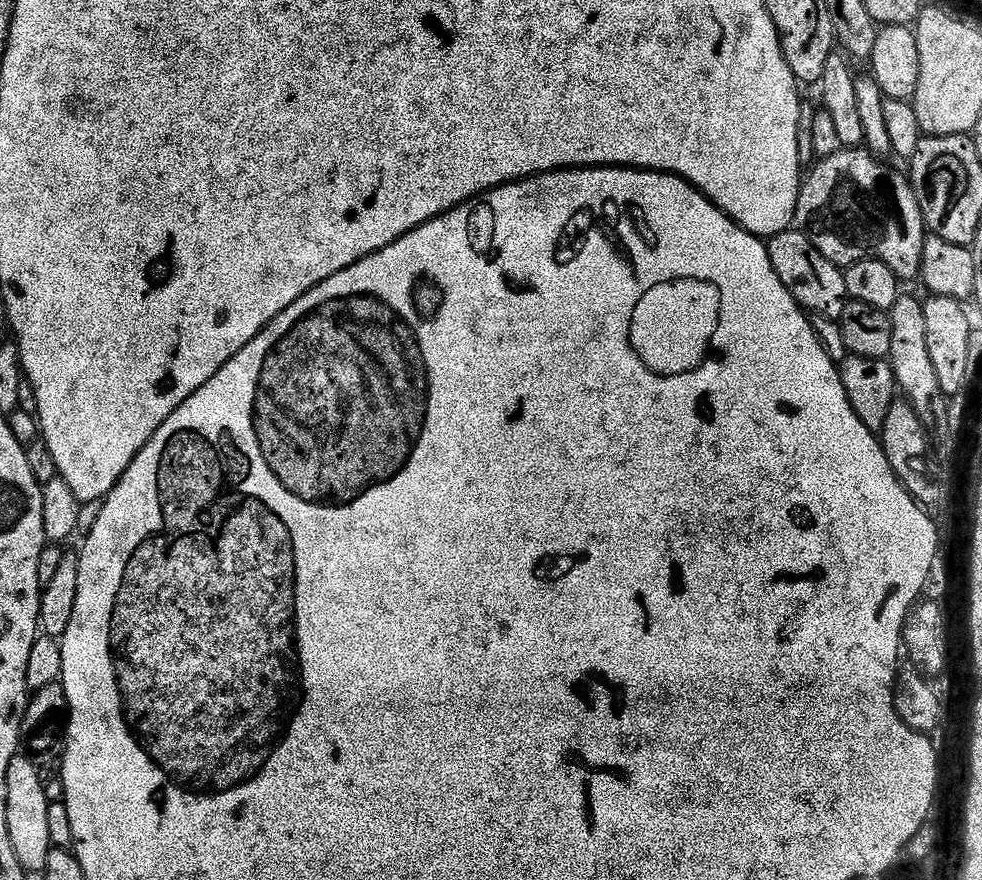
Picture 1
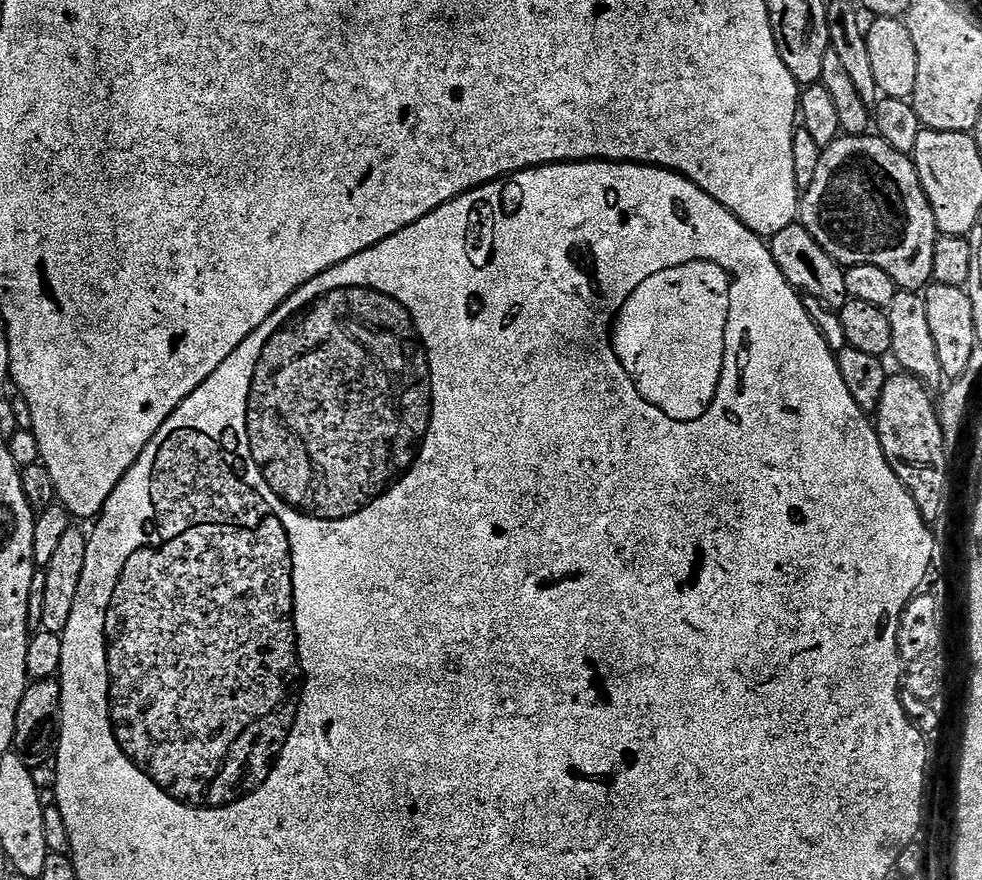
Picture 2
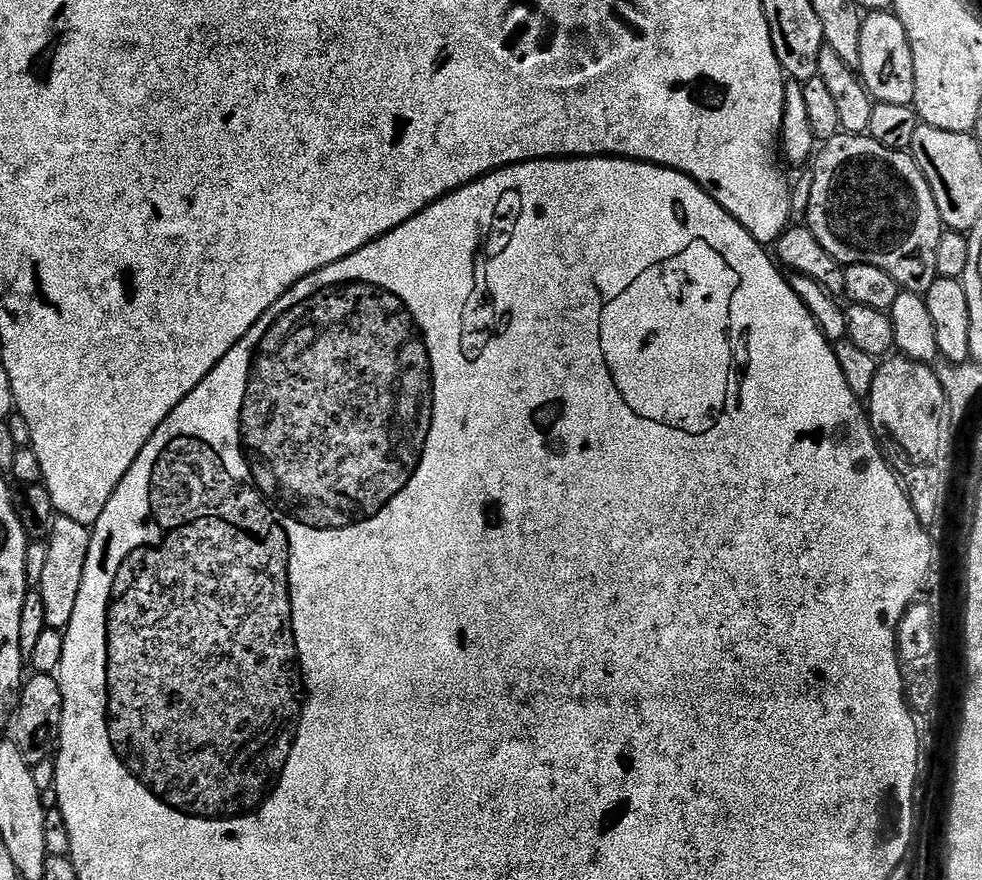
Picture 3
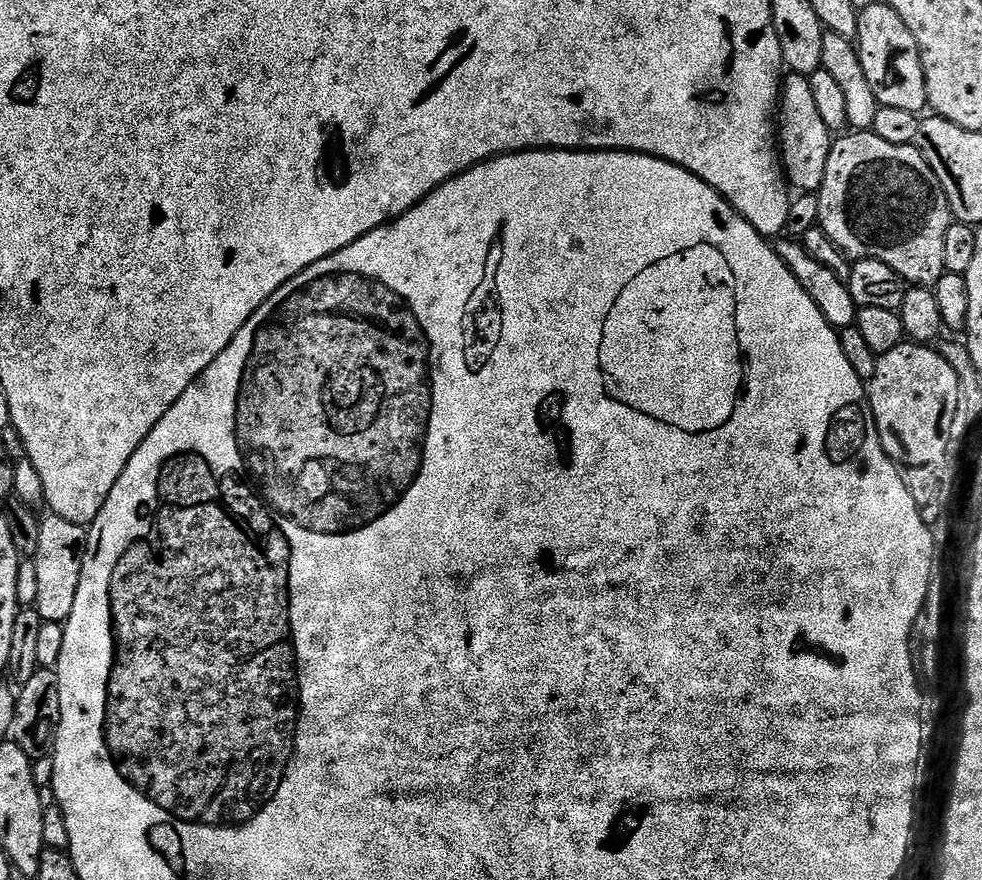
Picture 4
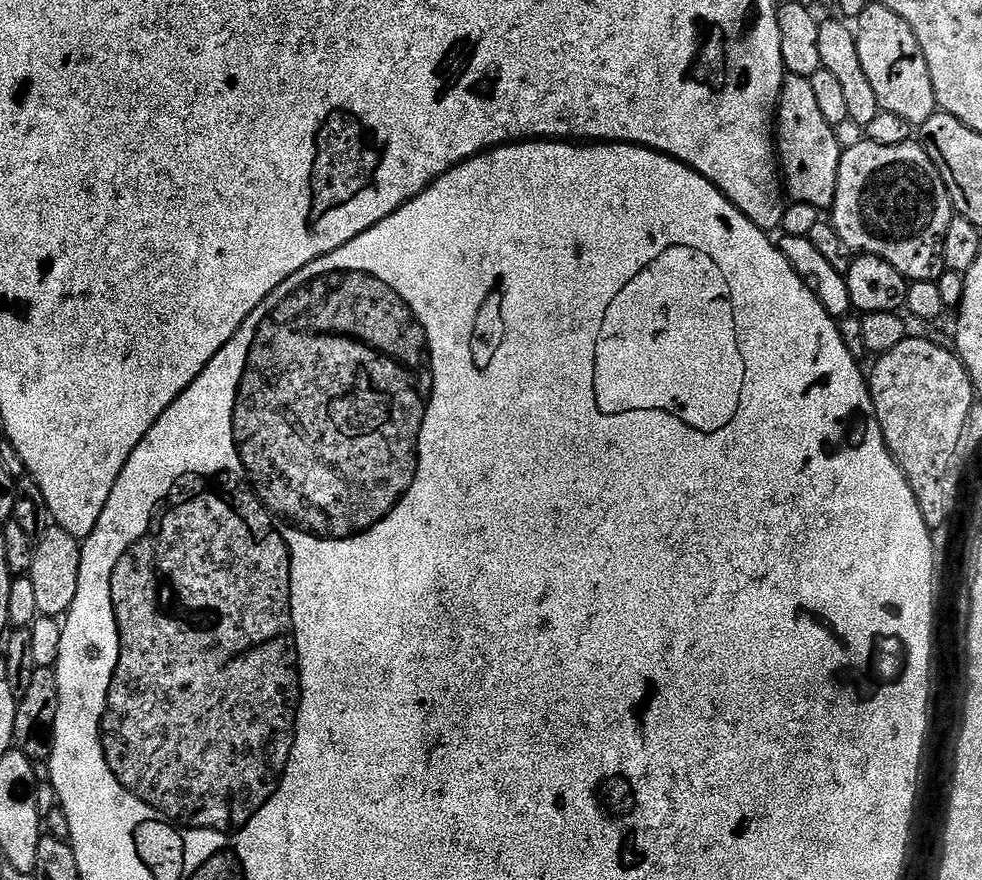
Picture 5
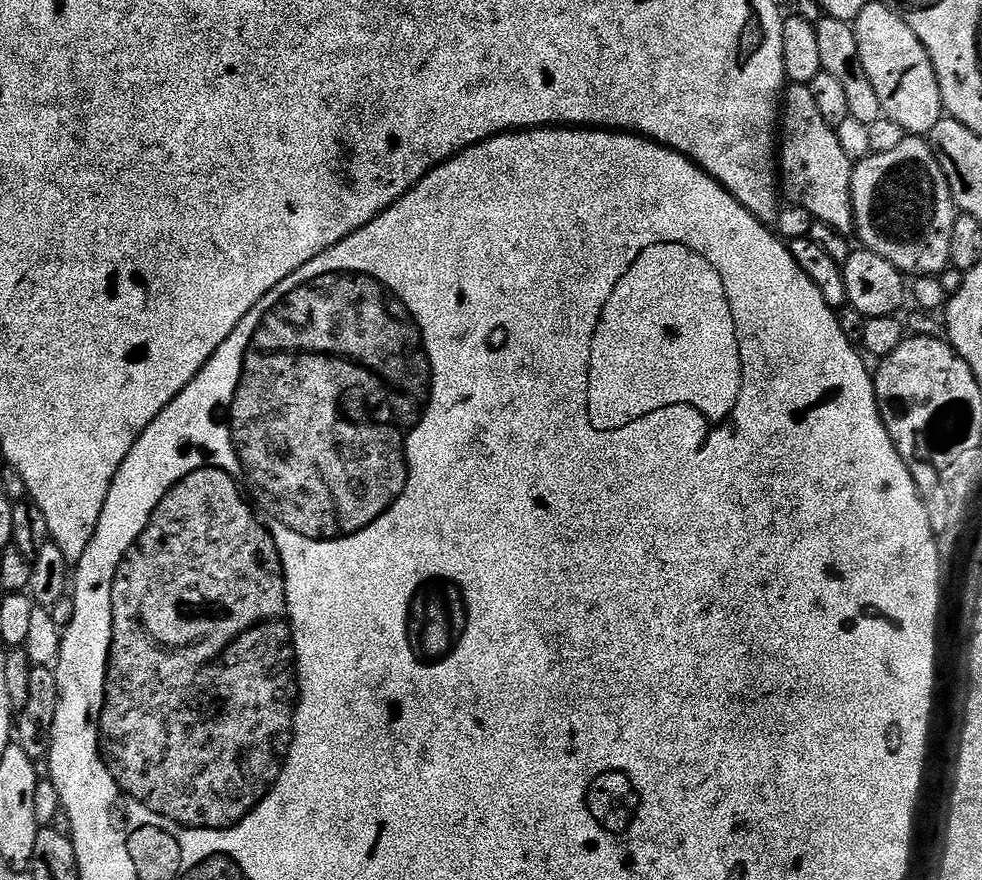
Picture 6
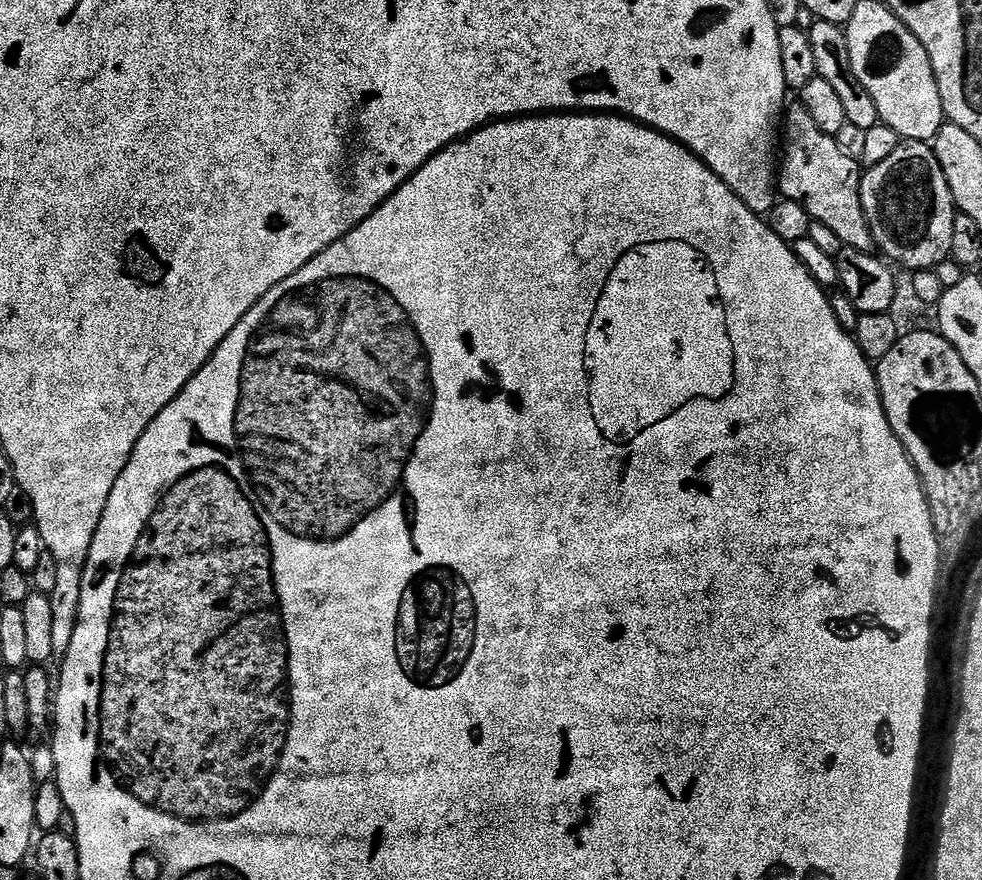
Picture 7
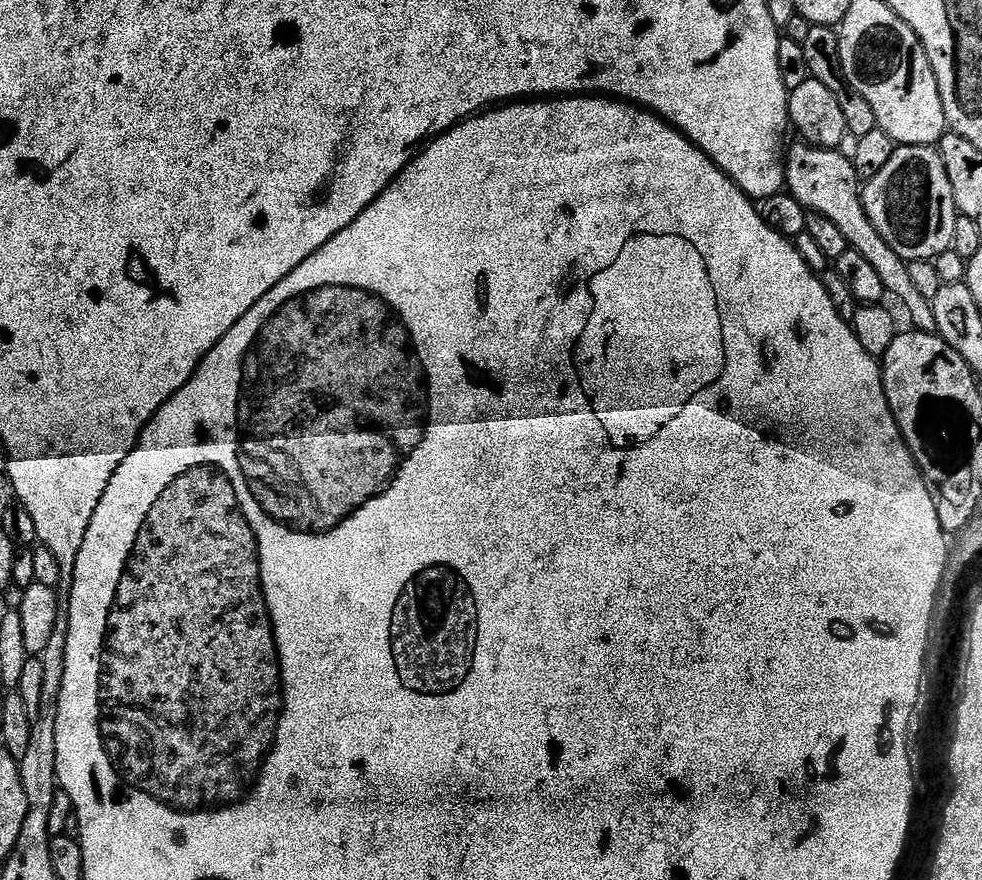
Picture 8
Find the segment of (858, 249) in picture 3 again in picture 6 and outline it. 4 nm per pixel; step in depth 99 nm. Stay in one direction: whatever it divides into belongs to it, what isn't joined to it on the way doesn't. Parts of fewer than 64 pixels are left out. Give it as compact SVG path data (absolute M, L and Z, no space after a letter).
M908 136L895 150L886 154L872 152L865 160L857 159L852 169L852 223L855 235L867 251L886 258L901 274L909 277L939 277L949 267L950 230L958 215L956 203L952 201L950 186L934 158L927 139Z

